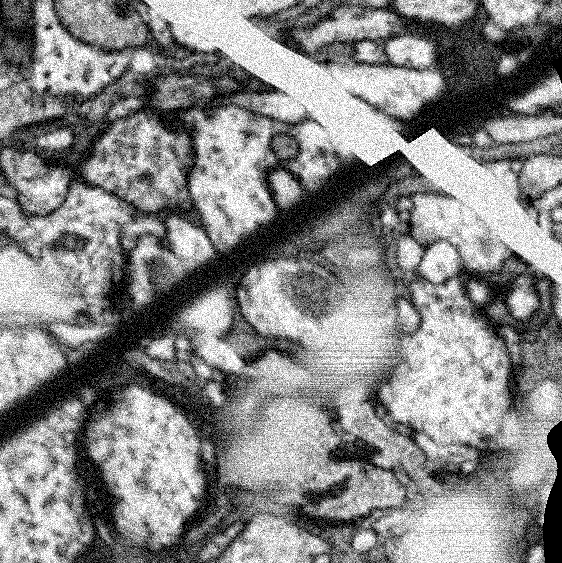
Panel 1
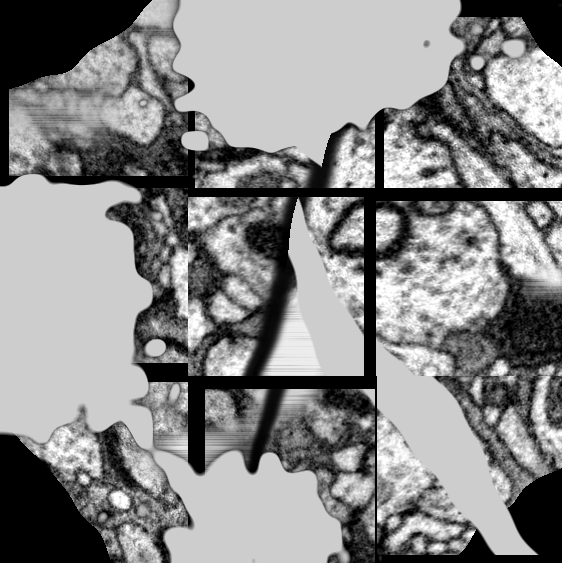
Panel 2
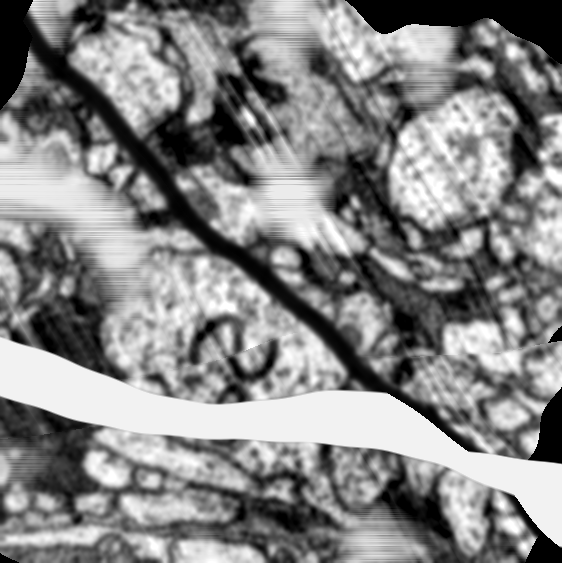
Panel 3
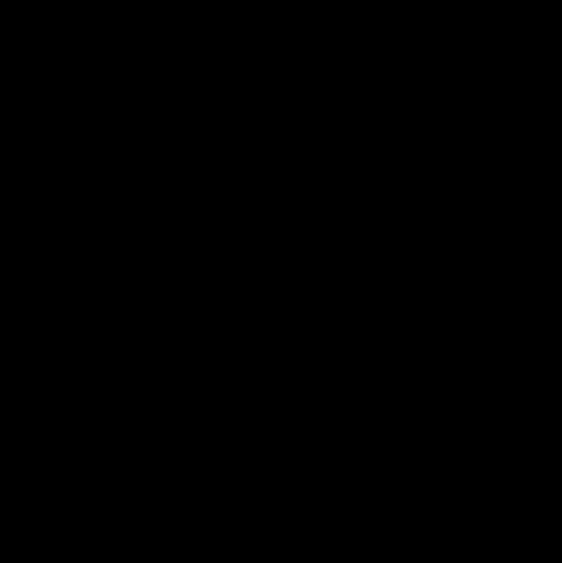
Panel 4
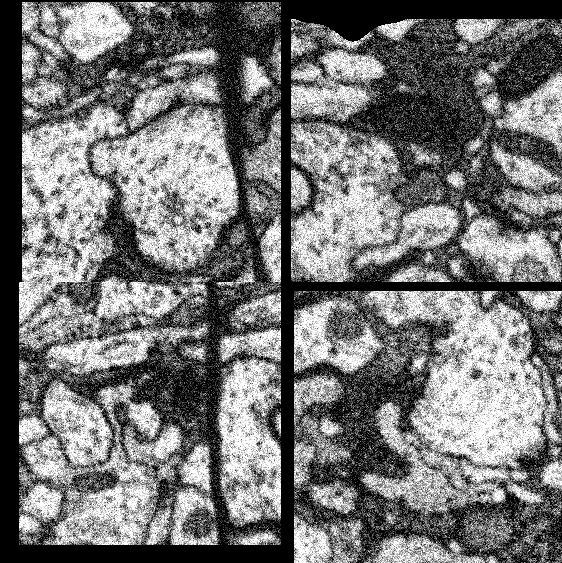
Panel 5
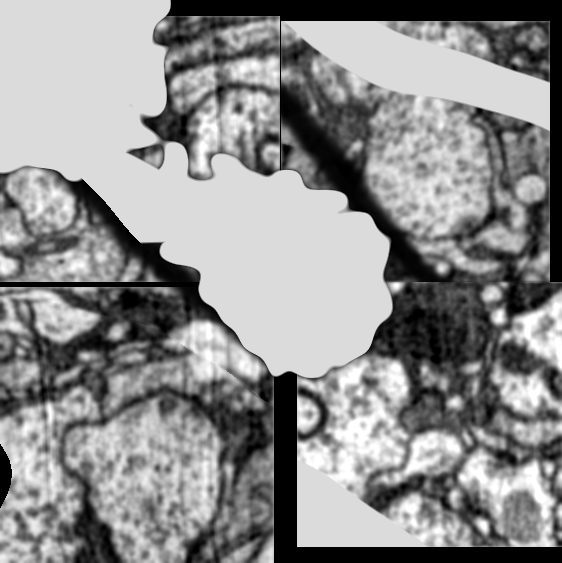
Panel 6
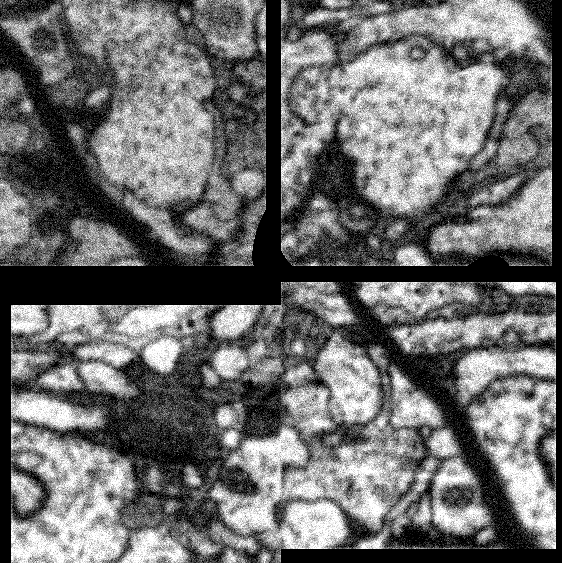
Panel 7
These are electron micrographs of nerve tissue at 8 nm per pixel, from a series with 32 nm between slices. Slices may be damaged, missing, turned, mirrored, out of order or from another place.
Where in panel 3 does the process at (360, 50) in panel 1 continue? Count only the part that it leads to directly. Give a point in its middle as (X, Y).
(148, 480)

